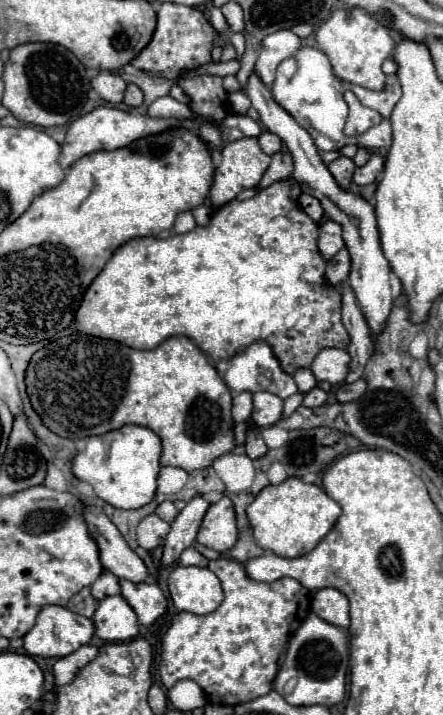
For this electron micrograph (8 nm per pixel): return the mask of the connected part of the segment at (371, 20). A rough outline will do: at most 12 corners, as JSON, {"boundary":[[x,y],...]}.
{"boundary":[[360,7],[316,31],[334,75],[382,89],[394,51],[388,29]]}

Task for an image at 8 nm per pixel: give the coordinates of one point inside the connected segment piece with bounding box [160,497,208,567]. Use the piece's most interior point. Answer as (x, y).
(183, 531)

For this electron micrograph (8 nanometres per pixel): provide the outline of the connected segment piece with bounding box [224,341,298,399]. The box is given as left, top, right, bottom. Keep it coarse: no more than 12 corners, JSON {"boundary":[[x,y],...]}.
{"boundary":[[254,343],[228,361],[224,381],[236,393],[298,391],[270,345]]}

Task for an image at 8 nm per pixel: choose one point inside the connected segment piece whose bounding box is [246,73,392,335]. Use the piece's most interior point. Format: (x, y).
(369, 275)

